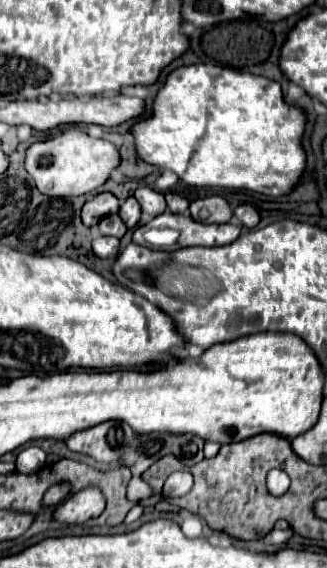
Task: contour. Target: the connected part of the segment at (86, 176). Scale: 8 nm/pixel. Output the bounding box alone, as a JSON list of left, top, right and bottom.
[25,130,119,198]

